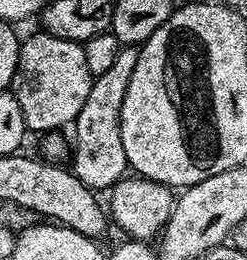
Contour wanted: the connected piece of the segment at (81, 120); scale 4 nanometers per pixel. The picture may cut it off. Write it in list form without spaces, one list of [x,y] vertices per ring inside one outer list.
[[[120,48],[117,60],[105,70],[105,75],[92,80],[85,107],[81,107],[73,123],[75,141],[73,137],[69,169],[91,190],[110,190],[128,172],[125,143],[121,143],[121,107],[125,103],[125,91],[129,91],[129,79],[133,79],[133,67],[137,67],[138,58],[138,48]]]

